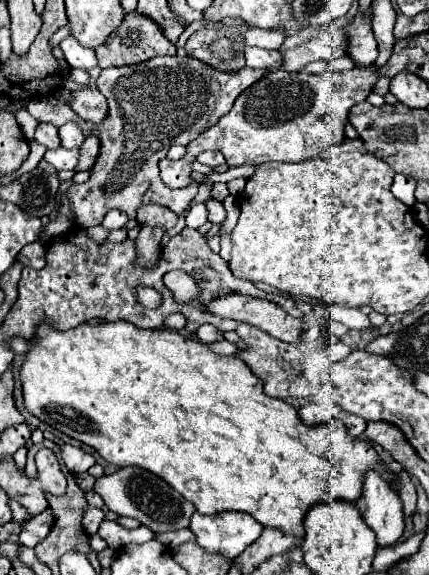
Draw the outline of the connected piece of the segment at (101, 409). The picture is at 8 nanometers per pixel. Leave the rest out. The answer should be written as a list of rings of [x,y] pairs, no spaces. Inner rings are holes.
[[[41,321],[35,329],[33,339],[29,341],[29,351],[25,353],[25,361],[19,369],[19,377],[21,377],[21,387],[23,387],[23,403],[31,415],[35,415],[43,423],[51,425],[53,429],[59,429],[63,435],[73,437],[73,439],[93,447],[99,453],[99,457],[103,457],[111,465],[141,467],[141,469],[155,473],[157,477],[165,479],[187,501],[191,501],[195,505],[195,509],[203,515],[213,515],[213,513],[229,511],[229,509],[231,511],[245,511],[245,513],[253,515],[263,527],[275,527],[275,529],[281,529],[283,533],[303,535],[303,517],[309,511],[309,507],[315,503],[321,503],[321,501],[337,501],[337,499],[357,501],[361,495],[365,471],[379,469],[379,471],[383,471],[385,479],[391,479],[391,483],[397,487],[395,475],[381,465],[375,449],[369,443],[347,435],[347,429],[343,423],[339,423],[337,419],[331,419],[331,423],[319,425],[319,427],[303,425],[297,411],[289,403],[285,403],[283,399],[273,399],[273,397],[265,395],[263,381],[257,379],[253,375],[253,371],[241,359],[217,355],[209,349],[209,345],[205,345],[197,339],[185,339],[179,331],[139,329],[127,321],[101,321],[95,325],[81,323],[75,329],[59,331],[53,327],[51,321]]]

